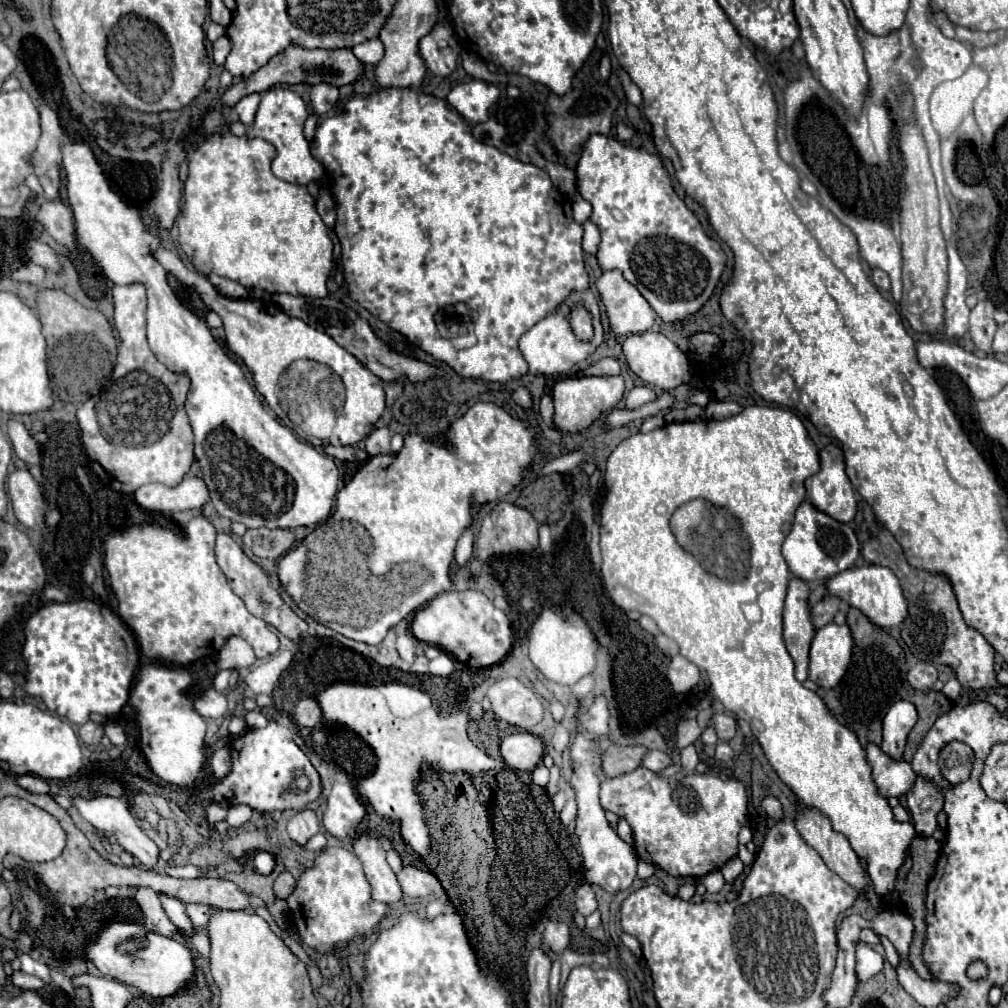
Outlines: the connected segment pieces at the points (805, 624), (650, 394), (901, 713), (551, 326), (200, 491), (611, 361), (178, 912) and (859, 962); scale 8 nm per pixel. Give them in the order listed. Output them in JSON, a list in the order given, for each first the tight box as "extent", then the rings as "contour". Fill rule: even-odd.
[{"extent":[784,579,814,679],"contour":[[[792,579],[784,603],[784,643],[796,667],[796,679],[808,677],[808,649],[814,637],[814,625],[808,609],[810,589],[804,581]]]},{"extent":[624,387,656,409],"contour":[[[634,387],[626,395],[624,401],[626,401],[626,409],[638,409],[638,407],[642,407],[644,403],[648,403],[652,399],[656,399],[656,393],[652,389],[648,389],[648,387]]]},{"extent":[882,701,918,761],"contour":[[[898,701],[890,707],[890,711],[884,717],[884,741],[882,741],[882,751],[888,753],[888,757],[900,761],[906,737],[910,729],[914,727],[918,715],[916,707],[908,701]]]},{"extent":[520,289,604,375],"contour":[[[586,289],[586,291],[572,291],[568,295],[568,299],[554,311],[550,313],[548,317],[544,317],[542,321],[538,321],[530,331],[526,331],[520,339],[520,353],[524,355],[528,367],[530,367],[530,373],[534,375],[560,375],[560,373],[568,373],[572,371],[578,363],[582,363],[586,357],[590,357],[598,345],[602,345],[604,341],[604,327],[600,323],[600,305],[598,305],[598,299],[594,295],[592,289]],[[572,305],[586,305],[592,313],[592,319],[594,319],[594,339],[588,341],[588,343],[582,343],[574,337],[568,321],[566,321],[566,315],[570,311]]]},{"extent":[134,477,210,515],"contour":[[[184,477],[182,483],[174,489],[164,487],[160,483],[150,483],[150,485],[142,485],[134,493],[134,501],[140,507],[164,515],[202,507],[208,499],[210,499],[208,489],[202,477]]]},{"extent":[580,357,620,375],"contour":[[[614,357],[600,359],[580,371],[580,375],[616,375],[620,373],[620,363]]]},{"extent":[160,895,194,937],"contour":[[[160,895],[160,901],[162,901],[162,907],[164,907],[164,911],[166,911],[166,915],[170,917],[170,921],[186,935],[186,937],[190,937],[192,933],[194,933],[194,929],[192,929],[192,921],[186,917],[186,913],[184,913],[184,903],[182,901],[178,901],[178,899],[174,899],[174,897],[168,897],[168,895]]]},{"extent":[856,941,884,981],"contour":[[[858,941],[856,943],[856,973],[860,981],[866,981],[882,971],[884,957],[878,955],[870,945]]]}]

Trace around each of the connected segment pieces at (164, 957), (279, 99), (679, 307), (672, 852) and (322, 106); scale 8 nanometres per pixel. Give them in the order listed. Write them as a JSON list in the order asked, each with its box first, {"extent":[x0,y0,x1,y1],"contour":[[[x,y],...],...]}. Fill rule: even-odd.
[{"extent":[86,923,194,999],"contour":[[[112,923],[104,927],[96,941],[88,945],[86,949],[88,959],[102,971],[102,975],[122,981],[130,987],[136,987],[144,995],[152,999],[164,999],[174,997],[178,993],[184,993],[194,983],[194,957],[192,951],[170,939],[162,937],[158,933],[146,931],[146,927],[132,925],[132,923]]]},{"extent":[248,87,324,185],"contour":[[[272,87],[266,93],[262,93],[262,101],[256,113],[256,119],[252,127],[248,129],[248,139],[264,139],[274,145],[276,155],[272,157],[272,173],[288,183],[298,183],[298,185],[308,185],[314,179],[324,177],[324,167],[312,157],[310,145],[304,139],[304,121],[308,119],[308,111],[304,101],[290,91],[288,87]]]},{"extent":[576,135,726,319],"contour":[[[592,135],[586,141],[576,165],[576,185],[578,193],[592,205],[590,221],[600,229],[602,235],[596,255],[600,267],[620,269],[624,273],[624,279],[628,279],[644,295],[660,319],[686,319],[710,299],[722,275],[726,255],[720,243],[704,233],[700,221],[684,205],[684,201],[674,195],[670,177],[658,155],[650,155],[634,147],[622,147],[616,139],[604,135]]]},{"extent":[600,767,747,877],"contour":[[[638,767],[632,773],[606,779],[600,787],[600,803],[630,823],[638,859],[646,859],[674,877],[704,877],[718,871],[738,855],[738,833],[747,823],[744,785],[712,773],[690,773],[682,781],[668,781]]]},{"extent":[310,85,338,115],"contour":[[[314,85],[310,87],[310,99],[312,99],[312,107],[318,115],[324,115],[328,111],[334,109],[334,105],[338,103],[338,89],[334,85]]]}]

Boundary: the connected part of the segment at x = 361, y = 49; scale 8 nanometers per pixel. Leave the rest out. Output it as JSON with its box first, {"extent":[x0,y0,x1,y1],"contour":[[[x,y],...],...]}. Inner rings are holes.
{"extent":[352,39,384,65],"contour":[[[370,39],[370,41],[364,41],[364,43],[356,45],[356,47],[352,47],[352,53],[356,55],[358,61],[376,65],[384,55],[384,47],[382,47],[380,39]]]}

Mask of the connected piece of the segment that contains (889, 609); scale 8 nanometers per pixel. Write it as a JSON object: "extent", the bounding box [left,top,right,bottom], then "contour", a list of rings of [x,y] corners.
{"extent":[826,565,906,629],"contour":[[[864,565],[864,567],[850,567],[844,573],[838,573],[826,581],[826,597],[838,597],[840,601],[848,603],[862,611],[874,625],[888,629],[896,627],[906,619],[906,599],[902,595],[902,587],[888,567],[880,565]]]}

